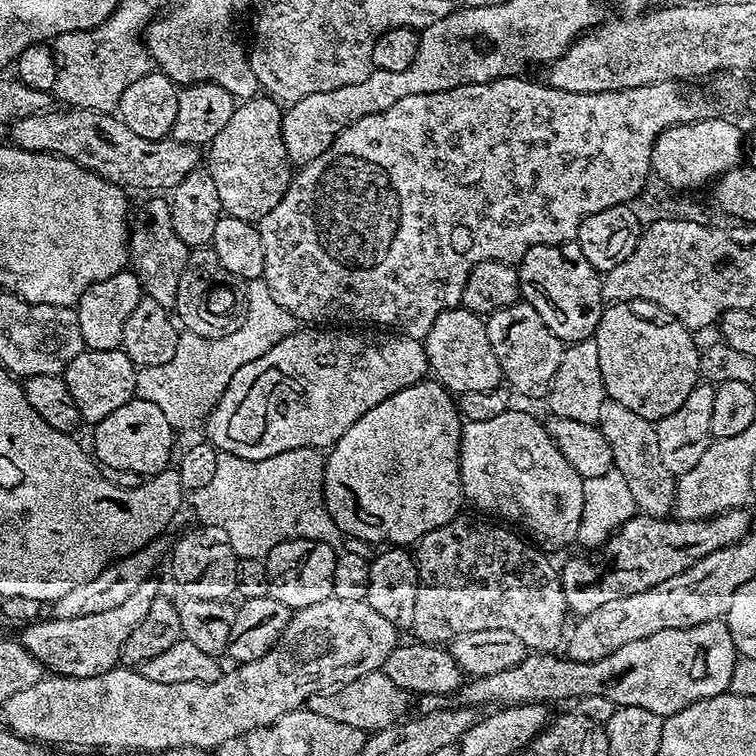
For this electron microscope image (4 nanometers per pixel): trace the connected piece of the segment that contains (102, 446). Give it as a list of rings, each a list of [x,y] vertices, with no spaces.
[[[134,398],[126,402],[126,406],[112,411],[107,418],[102,418],[102,422],[98,422],[91,432],[93,448],[91,451],[105,469],[130,470],[141,478],[147,478],[157,476],[173,463],[174,430],[170,422],[166,422],[166,414],[162,414],[162,410],[154,406],[154,402]]]

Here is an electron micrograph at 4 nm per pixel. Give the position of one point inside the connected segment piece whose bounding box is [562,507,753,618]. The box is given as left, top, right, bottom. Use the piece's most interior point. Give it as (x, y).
(646, 550)

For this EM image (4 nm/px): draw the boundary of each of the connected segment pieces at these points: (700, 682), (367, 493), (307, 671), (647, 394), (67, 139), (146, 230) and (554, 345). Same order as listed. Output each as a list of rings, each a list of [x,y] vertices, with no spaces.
[[[723,619],[702,622],[698,626],[679,628],[678,630],[662,630],[658,634],[650,634],[650,638],[638,638],[638,642],[629,642],[628,645],[622,646],[610,654],[606,654],[606,658],[598,658],[589,664],[583,664],[577,660],[569,660],[567,658],[561,658],[561,660],[559,660],[558,657],[559,655],[556,654],[529,654],[518,666],[512,666],[510,670],[502,670],[499,674],[486,674],[485,676],[471,677],[467,682],[461,684],[459,692],[455,693],[455,703],[465,708],[475,709],[479,709],[481,707],[480,704],[494,704],[490,706],[511,706],[514,704],[547,705],[549,703],[548,700],[572,700],[572,702],[579,702],[586,694],[599,694],[602,698],[610,698],[610,702],[614,702],[619,707],[642,707],[643,710],[650,710],[653,711],[654,714],[667,718],[674,714],[678,714],[682,710],[686,710],[686,706],[690,706],[694,702],[721,696],[723,692],[729,691],[732,686],[732,679],[734,678],[734,668],[738,661],[738,653],[734,644],[734,638],[730,634],[728,625]]]
[[[425,378],[405,389],[398,390],[392,397],[379,402],[372,410],[354,422],[352,426],[340,438],[336,444],[327,449],[324,461],[324,505],[334,518],[334,522],[340,527],[341,533],[348,538],[359,538],[368,541],[373,546],[412,546],[417,540],[421,540],[430,530],[438,526],[446,526],[460,511],[462,505],[462,493],[460,490],[460,429],[462,417],[457,401],[453,393],[449,392],[439,380]]]
[[[333,595],[322,602],[314,602],[314,606],[295,609],[286,630],[282,632],[282,638],[278,638],[278,642],[266,654],[262,654],[262,658],[258,658],[254,662],[236,664],[233,667],[233,672],[225,671],[218,678],[218,682],[210,682],[209,684],[203,684],[202,682],[178,682],[177,684],[150,682],[150,678],[146,678],[132,666],[117,666],[106,670],[106,674],[94,674],[94,678],[74,678],[73,676],[48,674],[38,682],[34,682],[34,686],[26,686],[26,690],[18,690],[18,694],[14,694],[14,698],[10,698],[5,702],[2,706],[2,712],[4,712],[2,720],[16,735],[25,736],[28,740],[35,740],[46,746],[73,744],[76,748],[121,748],[124,752],[148,752],[148,754],[155,754],[158,750],[181,748],[182,746],[194,746],[195,748],[211,750],[211,748],[218,747],[219,744],[226,743],[227,740],[237,739],[236,741],[239,741],[248,733],[258,730],[262,726],[270,726],[275,720],[282,718],[282,714],[305,707],[313,696],[331,692],[333,688],[339,688],[342,684],[354,682],[371,672],[381,671],[386,658],[398,646],[396,636],[398,636],[398,629],[390,622],[386,622],[386,618],[382,618],[382,614],[378,614],[378,610],[374,610],[369,606],[367,600],[347,600]]]
[[[608,304],[596,327],[595,342],[598,346],[598,366],[602,366],[602,382],[608,391],[609,401],[626,406],[628,410],[640,414],[653,422],[674,414],[682,402],[690,395],[690,390],[701,379],[700,348],[691,331],[682,324],[667,322],[659,324],[647,320],[635,312],[635,307],[627,304]]]
[[[89,108],[63,109],[65,112],[49,110],[39,112],[36,116],[27,116],[16,120],[10,125],[11,143],[17,148],[25,148],[31,152],[53,152],[55,156],[64,156],[67,160],[78,162],[80,166],[106,178],[111,184],[118,184],[125,190],[131,188],[165,188],[171,190],[186,178],[194,169],[201,167],[202,152],[195,144],[187,144],[171,138],[155,140],[154,138],[141,138],[134,134],[126,122],[122,122],[119,115],[110,112],[95,112]]]
[[[167,199],[148,200],[137,212],[135,209],[128,229],[128,258],[130,271],[138,278],[144,296],[154,298],[158,306],[175,309],[178,278],[182,278],[182,270],[186,270],[189,251],[186,242],[178,238],[178,230],[174,230],[174,218],[170,218]]]
[[[523,302],[491,313],[486,323],[490,346],[494,346],[494,358],[498,358],[498,366],[502,366],[507,387],[511,388],[517,397],[529,396],[532,400],[543,401],[554,382],[554,374],[558,374],[558,366],[562,366],[565,341],[558,339],[554,330],[550,330],[546,322],[542,322],[534,306]]]

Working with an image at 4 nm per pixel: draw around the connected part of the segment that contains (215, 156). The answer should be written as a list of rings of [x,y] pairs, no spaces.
[[[257,94],[252,100],[239,101],[230,122],[213,138],[206,167],[218,189],[223,215],[258,222],[282,202],[294,175],[282,138],[283,121],[281,105],[267,94]]]

